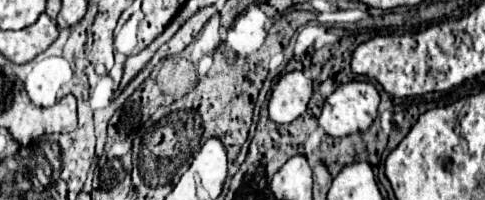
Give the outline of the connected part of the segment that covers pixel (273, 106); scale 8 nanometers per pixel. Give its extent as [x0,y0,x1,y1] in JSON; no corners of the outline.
[269,71,311,123]

